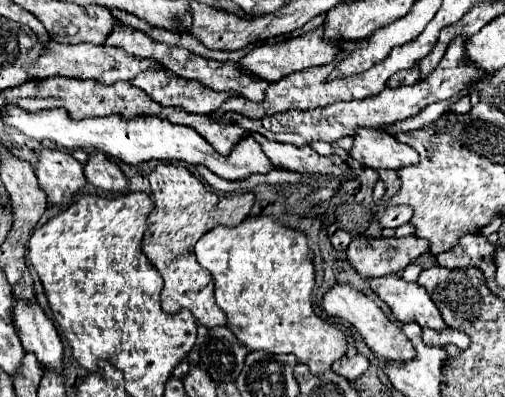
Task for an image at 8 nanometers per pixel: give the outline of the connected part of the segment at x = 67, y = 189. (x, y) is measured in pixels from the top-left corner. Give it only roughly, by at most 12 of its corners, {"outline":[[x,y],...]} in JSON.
{"outline":[[40,152],[36,168],[48,204],[70,204],[84,188],[82,164],[68,152]]}

